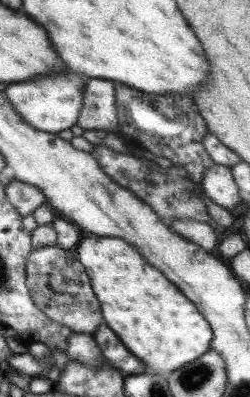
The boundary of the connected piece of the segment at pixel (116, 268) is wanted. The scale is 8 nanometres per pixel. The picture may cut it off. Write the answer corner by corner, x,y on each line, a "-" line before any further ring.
83,237
83,241
80,241
72,251
91,279
93,293
101,303
105,325
119,337
119,341
135,357
141,359
145,367
151,367
155,371
175,371
210,349
212,331
207,321
191,305
191,301
187,301
175,289
175,285
171,285
157,269
153,269
143,261
143,257
139,257
134,247
115,237
87,237
87,239

